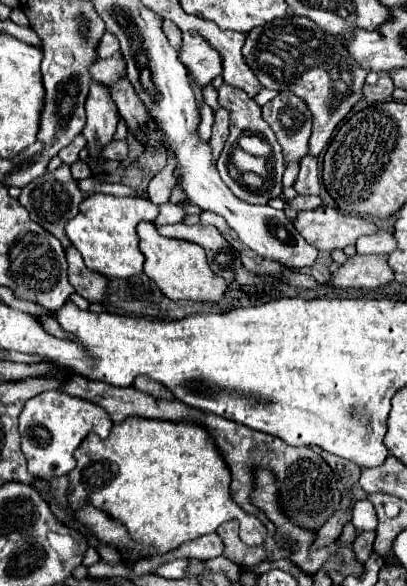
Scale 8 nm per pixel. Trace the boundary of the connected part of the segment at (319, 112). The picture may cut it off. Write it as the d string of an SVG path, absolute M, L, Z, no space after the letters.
M287 16L251 30L243 44L243 56L265 88L277 92L287 90L307 102L313 112L313 132L309 138L307 154L319 156L331 140L335 126L359 102L367 76L367 70L363 70L355 58L347 54L343 38L319 30L319 26L315 26L315 22L309 18Z

